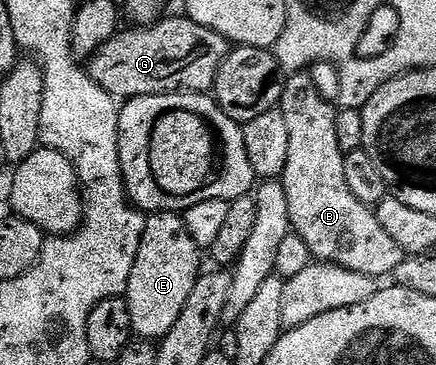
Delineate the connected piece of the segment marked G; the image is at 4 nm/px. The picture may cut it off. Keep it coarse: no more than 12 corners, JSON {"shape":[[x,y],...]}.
{"shape":[[187,16],[121,29],[91,56],[117,100],[202,94],[228,39]]}

